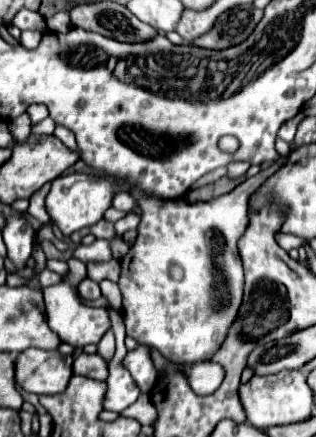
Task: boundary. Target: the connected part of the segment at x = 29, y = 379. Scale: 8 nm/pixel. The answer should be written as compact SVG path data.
M30 348L16 358L16 382L32 394L60 394L68 388L72 372L72 356L60 352L42 352Z

